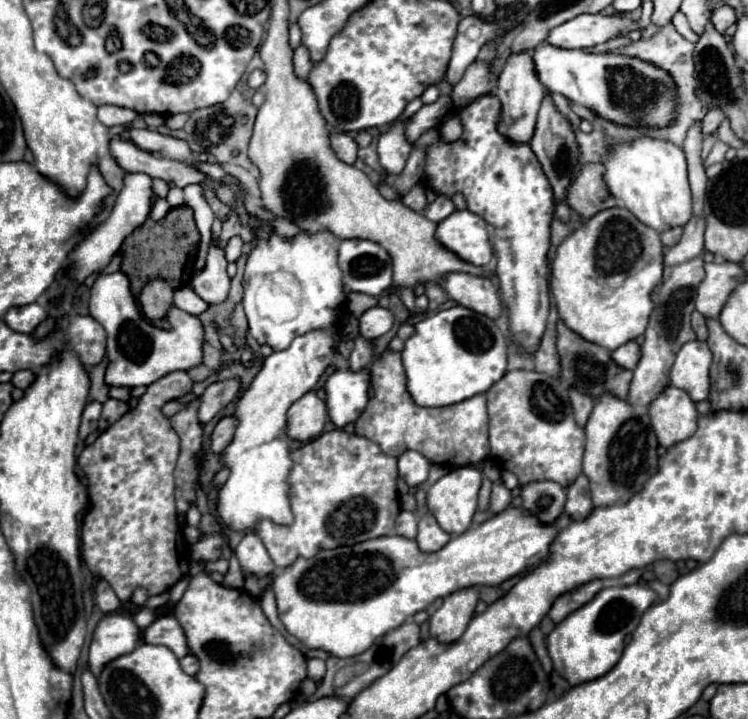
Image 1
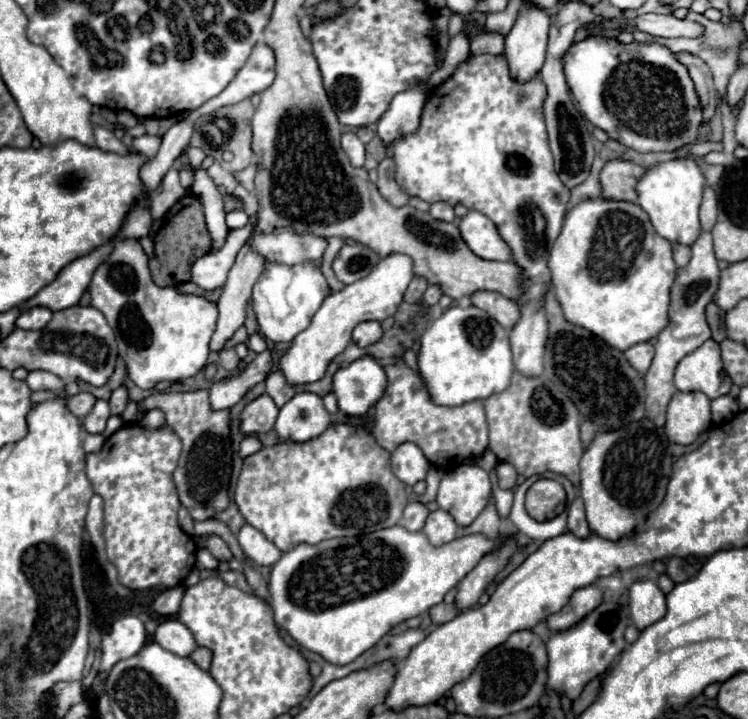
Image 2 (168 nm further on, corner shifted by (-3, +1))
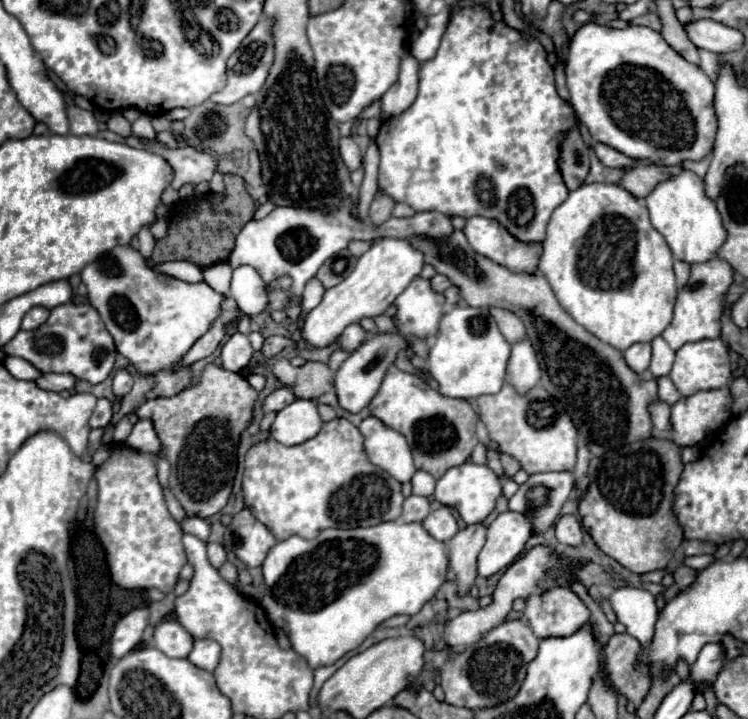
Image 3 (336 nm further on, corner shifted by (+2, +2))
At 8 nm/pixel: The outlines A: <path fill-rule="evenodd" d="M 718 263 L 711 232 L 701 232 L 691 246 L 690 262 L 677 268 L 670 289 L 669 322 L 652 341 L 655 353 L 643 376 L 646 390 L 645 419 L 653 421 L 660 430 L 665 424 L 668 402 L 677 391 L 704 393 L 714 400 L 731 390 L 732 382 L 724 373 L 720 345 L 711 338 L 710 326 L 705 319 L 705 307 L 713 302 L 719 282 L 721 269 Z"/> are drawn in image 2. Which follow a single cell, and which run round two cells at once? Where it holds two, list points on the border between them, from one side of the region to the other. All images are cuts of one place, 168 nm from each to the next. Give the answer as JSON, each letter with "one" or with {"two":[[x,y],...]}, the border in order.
{"A":{"two":[[711,338],[704,340],[676,365],[672,378],[677,390]]}}

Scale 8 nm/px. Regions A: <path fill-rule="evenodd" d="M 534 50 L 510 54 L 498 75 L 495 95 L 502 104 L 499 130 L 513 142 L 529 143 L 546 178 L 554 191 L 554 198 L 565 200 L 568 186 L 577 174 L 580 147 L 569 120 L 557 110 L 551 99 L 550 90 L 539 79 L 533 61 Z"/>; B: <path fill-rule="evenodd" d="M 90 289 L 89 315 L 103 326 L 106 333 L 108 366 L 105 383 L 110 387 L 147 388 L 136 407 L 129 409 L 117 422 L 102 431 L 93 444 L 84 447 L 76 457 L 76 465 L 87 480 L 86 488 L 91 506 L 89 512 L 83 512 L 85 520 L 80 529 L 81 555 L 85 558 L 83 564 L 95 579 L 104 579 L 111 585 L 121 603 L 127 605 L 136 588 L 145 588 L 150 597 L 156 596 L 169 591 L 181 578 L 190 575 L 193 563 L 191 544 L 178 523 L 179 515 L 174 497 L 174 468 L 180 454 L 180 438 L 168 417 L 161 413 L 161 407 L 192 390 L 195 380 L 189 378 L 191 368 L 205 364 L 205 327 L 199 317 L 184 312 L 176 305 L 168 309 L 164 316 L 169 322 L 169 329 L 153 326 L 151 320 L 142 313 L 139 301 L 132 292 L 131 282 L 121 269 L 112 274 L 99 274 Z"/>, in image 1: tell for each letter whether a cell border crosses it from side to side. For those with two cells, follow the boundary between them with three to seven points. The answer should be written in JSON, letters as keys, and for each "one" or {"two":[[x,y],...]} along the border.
{"A":{"two":[[544,87],[536,115],[529,142]]},"B":{"two":[[190,372],[184,370],[172,371],[156,379],[146,387]]}}

